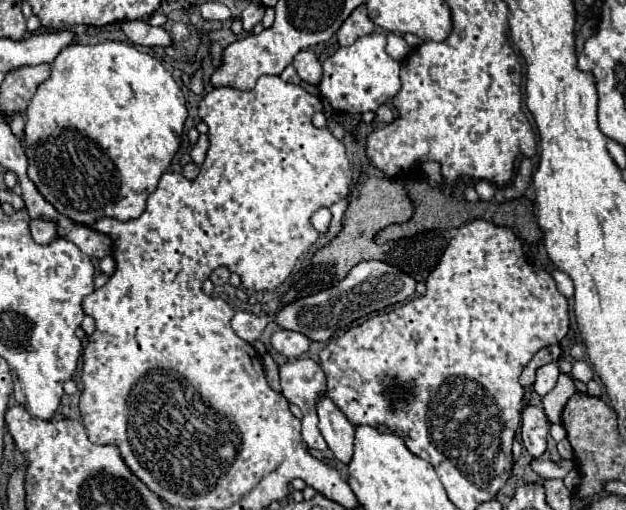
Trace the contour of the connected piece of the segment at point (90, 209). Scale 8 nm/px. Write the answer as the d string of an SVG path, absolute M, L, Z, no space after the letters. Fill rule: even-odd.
M120 41L70 45L54 59L50 79L38 87L26 109L26 137L22 145L30 161L28 177L58 213L82 225L94 225L104 217L118 221L136 219L144 213L148 195L156 189L180 147L184 121L184 93L158 59ZM126 199L128 209L116 209Z

